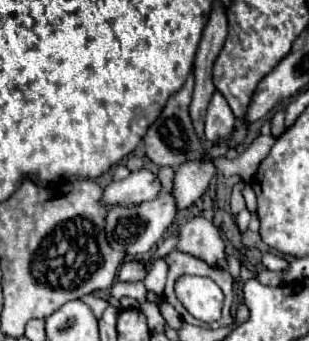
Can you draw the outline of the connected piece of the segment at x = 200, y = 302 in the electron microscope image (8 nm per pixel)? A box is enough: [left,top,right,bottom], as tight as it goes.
[175,276,223,322]

